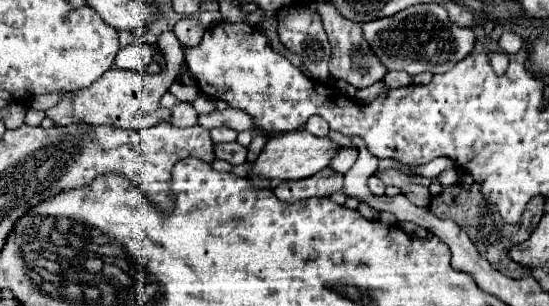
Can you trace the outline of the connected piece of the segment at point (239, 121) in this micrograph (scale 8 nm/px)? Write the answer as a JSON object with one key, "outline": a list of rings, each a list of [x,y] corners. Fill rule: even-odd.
{"outline":[[[226,109],[226,111],[214,111],[210,115],[200,115],[198,125],[212,129],[212,127],[230,127],[234,131],[252,131],[252,133],[260,133],[260,129],[256,127],[254,119],[250,119],[250,115],[246,115],[240,109]]]}

